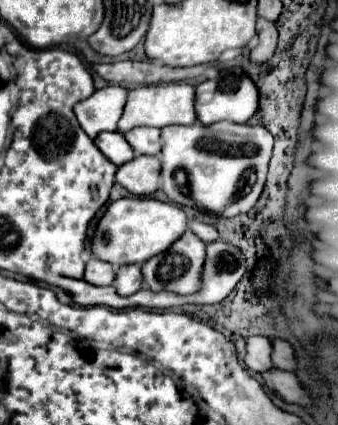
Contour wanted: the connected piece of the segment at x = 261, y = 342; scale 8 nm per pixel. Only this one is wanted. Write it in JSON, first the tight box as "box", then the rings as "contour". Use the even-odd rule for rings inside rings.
{"box":[245,336,273,372],"contour":[[[251,336],[247,338],[247,356],[245,356],[245,364],[247,368],[255,370],[255,372],[267,372],[269,368],[273,368],[271,362],[271,340],[265,336]]]}

